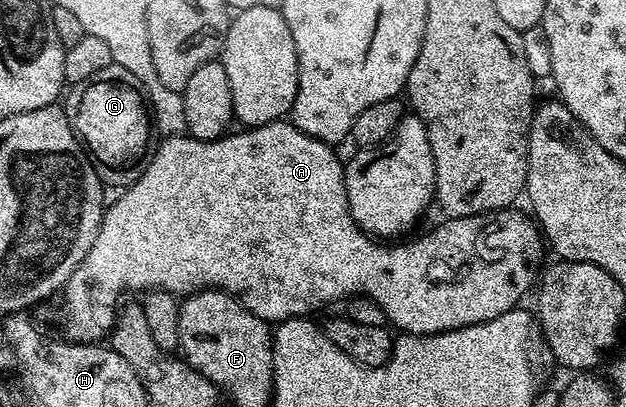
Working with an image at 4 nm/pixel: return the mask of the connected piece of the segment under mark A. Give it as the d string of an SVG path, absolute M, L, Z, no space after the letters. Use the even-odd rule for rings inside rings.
M287 119L270 121L268 125L247 127L239 132L243 133L231 131L217 138L216 141L202 141L190 135L163 137L156 144L153 163L149 163L149 167L145 167L140 177L120 192L123 194L112 205L110 202L106 206L99 234L97 239L93 239L93 247L89 247L85 259L81 259L81 263L75 268L73 275L62 290L62 336L66 340L72 343L102 342L115 327L117 310L120 308L119 300L122 299L123 293L129 292L130 289L162 291L176 295L200 293L203 289L220 289L230 297L238 299L246 309L253 311L253 315L257 315L262 321L268 323L287 321L291 317L315 315L311 313L333 304L334 301L343 303L358 295L372 301L382 311L384 318L396 330L400 329L398 331L400 334L413 337L428 337L434 333L457 331L461 327L497 319L497 315L504 315L510 309L516 308L522 302L519 300L530 289L532 292L537 281L537 270L540 268L539 260L543 257L543 249L545 250L545 241L538 224L526 212L525 214L518 213L518 208L512 207L498 209L495 213L478 213L468 217L443 219L443 222L432 233L427 233L424 237L417 238L416 241L407 241L404 245L380 243L364 233L351 218L343 174L345 165L342 160L339 162L338 155L331 150L334 148L328 142L318 141L305 135Z

